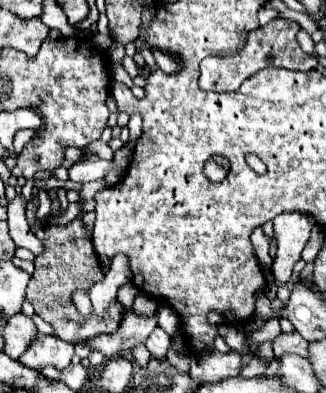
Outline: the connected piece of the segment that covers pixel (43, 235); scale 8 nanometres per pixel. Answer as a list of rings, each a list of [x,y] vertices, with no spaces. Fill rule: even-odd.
[[[75,218],[73,222],[63,226],[41,226],[37,230],[37,238],[41,240],[45,250],[43,254],[35,256],[35,272],[33,278],[29,280],[29,288],[25,296],[33,304],[35,314],[55,328],[55,336],[71,344],[89,340],[99,334],[115,332],[119,326],[119,312],[125,310],[119,302],[111,302],[103,320],[99,320],[95,314],[83,318],[71,302],[73,290],[77,288],[89,290],[93,282],[103,278],[103,268],[99,268],[99,258],[95,256],[95,248],[91,236],[87,234],[85,222],[81,218]]]

